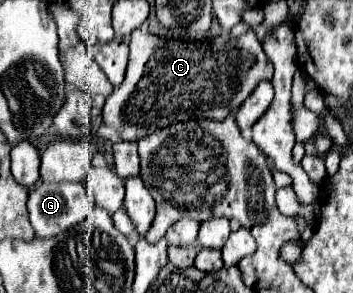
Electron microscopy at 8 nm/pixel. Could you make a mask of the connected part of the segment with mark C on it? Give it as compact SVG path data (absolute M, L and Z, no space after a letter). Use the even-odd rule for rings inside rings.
M142 29L130 33L128 45L128 67L122 85L118 85L112 95L106 99L104 105L104 125L112 127L118 139L138 141L150 135L154 129L168 127L178 121L188 121L196 117L208 117L222 121L226 115L234 113L242 101L254 91L254 87L264 81L272 79L274 67L266 59L266 53L256 37L254 31L244 33L242 37L228 37L220 35L216 39L190 39L190 37L158 37L150 35Z

